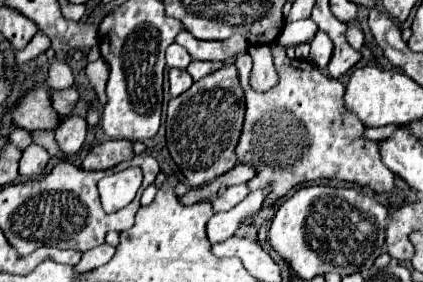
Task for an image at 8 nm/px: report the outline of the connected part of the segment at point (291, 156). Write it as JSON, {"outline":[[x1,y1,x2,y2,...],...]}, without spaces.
{"outline":[[277,42,269,46,279,76,279,84,269,92,259,94,249,88,251,56,239,54,235,58,247,106,235,156,239,164,251,164,255,168,255,176,247,182,251,192,269,188,263,208,273,206,291,188,319,178,343,180,359,184,361,188,369,186,379,194,391,192,395,184,393,174,381,160,381,142,365,138,361,122,343,122,345,86,339,80,321,74,305,60,295,64,287,58,286,49]]}

